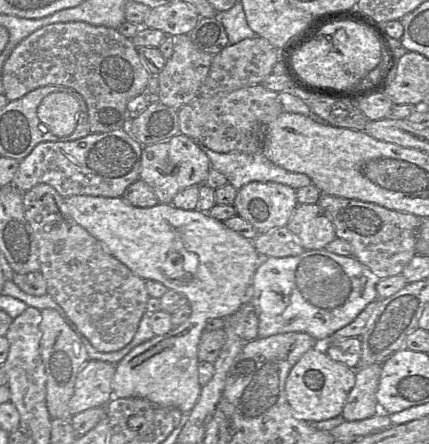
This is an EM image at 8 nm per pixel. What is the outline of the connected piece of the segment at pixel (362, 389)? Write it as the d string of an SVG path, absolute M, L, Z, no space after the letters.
M375 363L355 370L355 385L349 392L341 416L345 421L370 418L379 412L376 399L382 364Z

